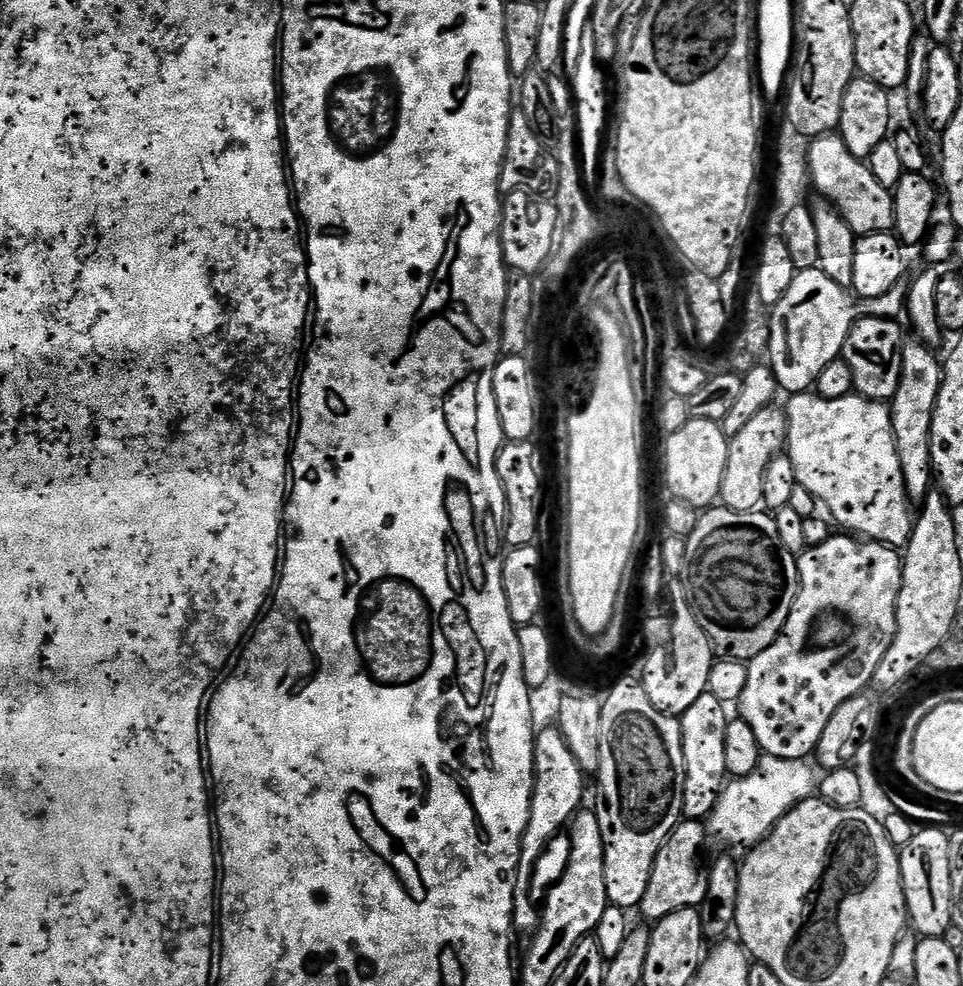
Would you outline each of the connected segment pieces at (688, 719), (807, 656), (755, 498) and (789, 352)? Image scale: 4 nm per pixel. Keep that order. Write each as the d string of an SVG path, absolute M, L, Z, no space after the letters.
M708 691L679 717L684 755L684 785L682 786L682 813L687 819L703 821L714 810L726 777L725 732L730 719L726 706Z
M832 534L821 545L806 547L799 554L796 565L800 575L800 589L794 598L794 606L786 618L786 626L770 647L762 650L762 654L758 654L753 660L747 661L746 690L742 690L742 698L738 701L738 709L740 708L738 716L739 719L750 722L750 730L754 730L754 738L758 738L758 746L765 756L773 756L783 760L803 760L811 757L822 738L822 730L826 730L826 722L830 722L830 718L834 718L834 710L838 710L838 706L842 706L842 702L861 695L867 689L864 687L875 681L878 662L882 662L882 658L886 658L886 650L890 650L890 646L894 642L896 607L902 586L902 570L904 569L901 553L897 549L891 548L889 544L877 544L875 540L857 538L852 534L840 535L844 536Z
M773 406L758 410L738 434L728 441L726 474L722 478L719 503L735 512L755 512L763 505L762 489L766 466L785 451L788 443L788 413L783 407Z
M819 266L810 270L797 271L794 282L790 282L790 290L786 290L786 294L770 312L772 329L767 359L770 361L772 373L776 375L777 385L783 391L785 388L785 393L795 394L809 391L815 385L818 374L822 374L822 370L826 370L830 362L841 359L846 338L850 334L852 325L858 319L855 303L857 304L857 301L853 293L849 289L838 286L838 282L834 282L834 278L826 275Z

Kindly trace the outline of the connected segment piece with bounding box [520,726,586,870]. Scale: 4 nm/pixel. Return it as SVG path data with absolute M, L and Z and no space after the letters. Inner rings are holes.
M553 726L537 731L534 736L536 749L536 785L532 788L532 805L530 818L520 843L520 867L527 870L544 852L544 847L559 834L565 831L572 817L580 811L584 800L584 780L586 774L581 771L576 759L566 746L566 738L559 727ZM584 800L584 801L583 801Z

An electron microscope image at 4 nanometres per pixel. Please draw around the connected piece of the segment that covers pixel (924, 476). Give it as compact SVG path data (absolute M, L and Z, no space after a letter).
M908 338L902 350L902 378L890 402L894 442L898 446L898 463L902 465L902 478L906 494L913 505L924 503L934 488L934 473L930 458L930 434L934 422L934 406L944 377L941 357L936 357L931 347L919 338Z

